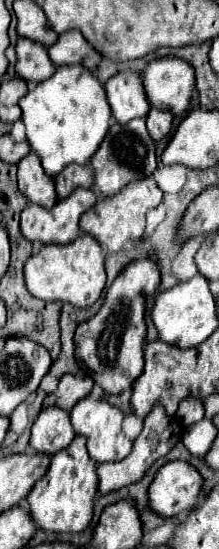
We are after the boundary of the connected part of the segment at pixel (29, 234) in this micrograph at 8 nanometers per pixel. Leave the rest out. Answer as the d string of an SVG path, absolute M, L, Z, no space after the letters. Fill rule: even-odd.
M75 189L65 201L43 209L41 205L27 205L21 213L21 235L27 241L41 241L43 245L65 245L79 235L79 217L95 205L97 195L91 189Z

